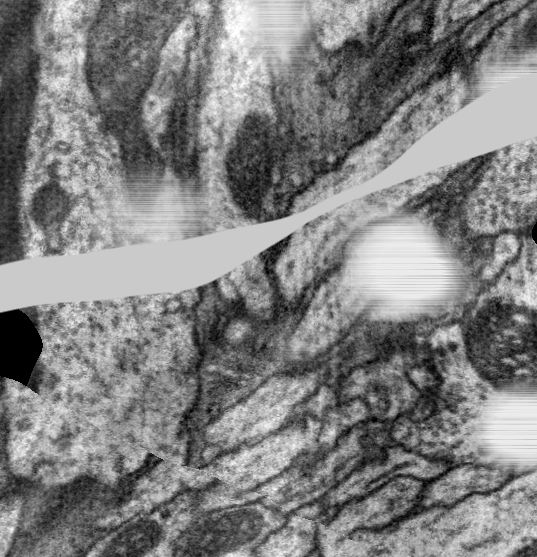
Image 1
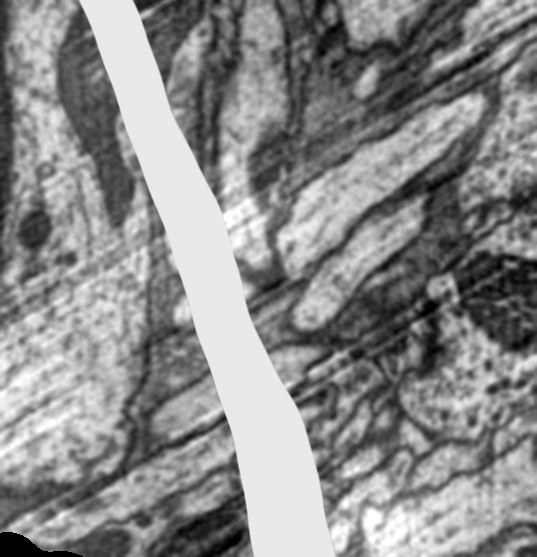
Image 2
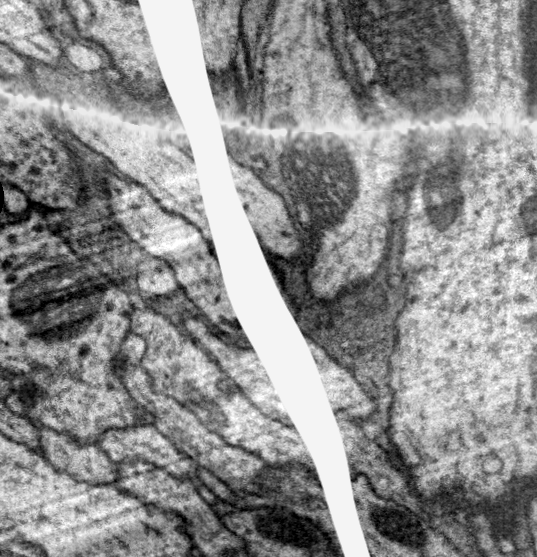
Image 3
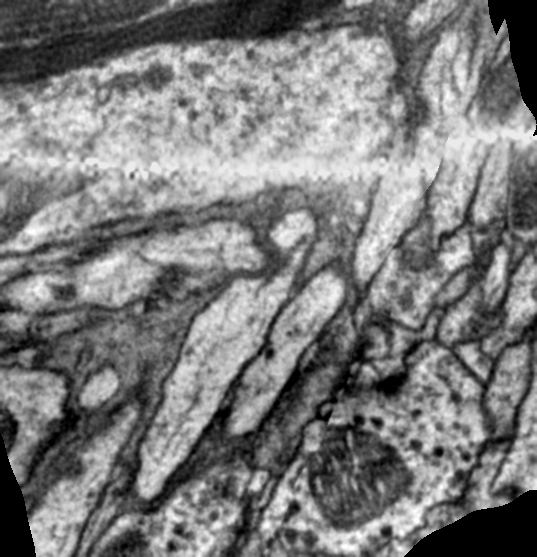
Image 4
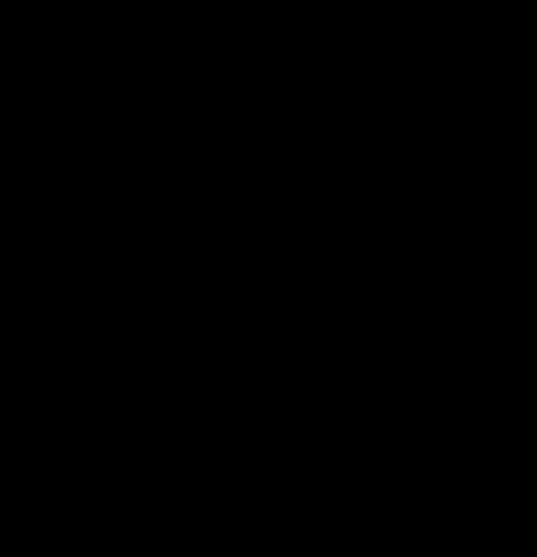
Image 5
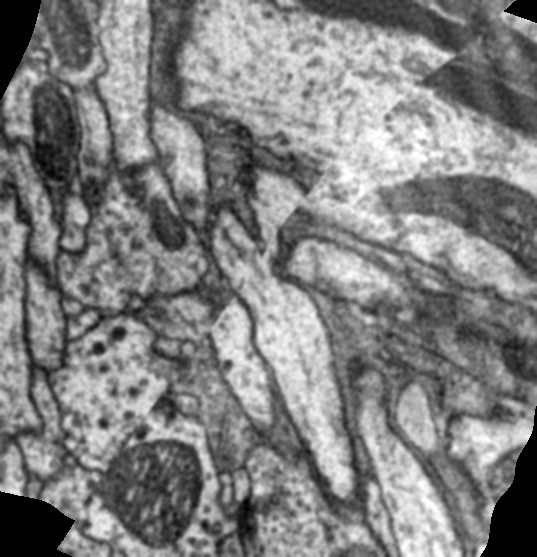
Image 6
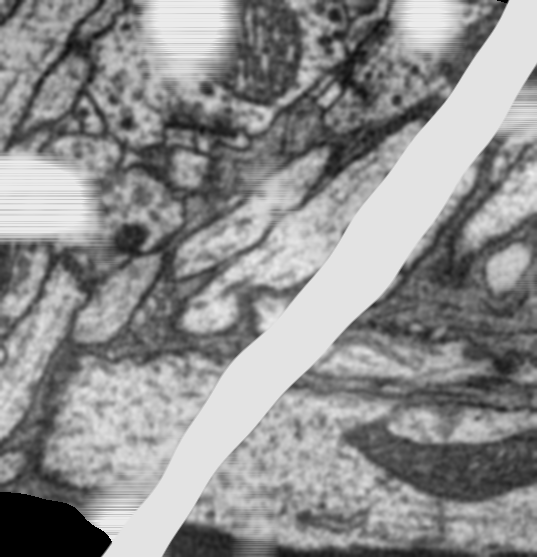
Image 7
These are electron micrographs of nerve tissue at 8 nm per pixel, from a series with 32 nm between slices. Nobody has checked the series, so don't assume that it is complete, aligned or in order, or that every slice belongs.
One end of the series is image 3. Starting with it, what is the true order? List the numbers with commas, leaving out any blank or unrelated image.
3, 1, 2, 4, 7, 6

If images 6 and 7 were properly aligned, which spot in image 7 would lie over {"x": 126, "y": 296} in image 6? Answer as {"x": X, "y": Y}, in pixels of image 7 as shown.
{"x": 117, "y": 160}

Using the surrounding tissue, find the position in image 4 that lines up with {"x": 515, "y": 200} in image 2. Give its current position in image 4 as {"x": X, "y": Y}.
{"x": 244, "y": 530}

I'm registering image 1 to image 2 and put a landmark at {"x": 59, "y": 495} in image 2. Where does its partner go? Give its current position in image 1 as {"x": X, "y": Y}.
{"x": 94, "y": 485}

